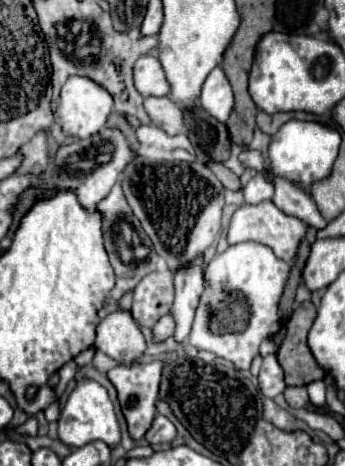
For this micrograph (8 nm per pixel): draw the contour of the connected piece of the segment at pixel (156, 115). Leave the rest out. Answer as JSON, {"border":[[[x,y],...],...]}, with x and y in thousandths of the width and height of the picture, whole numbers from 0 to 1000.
{"border":[[[420,210],[420,236],[443,270],[461,270],[484,288],[519,288],[530,275],[530,240],[490,210]]]}

